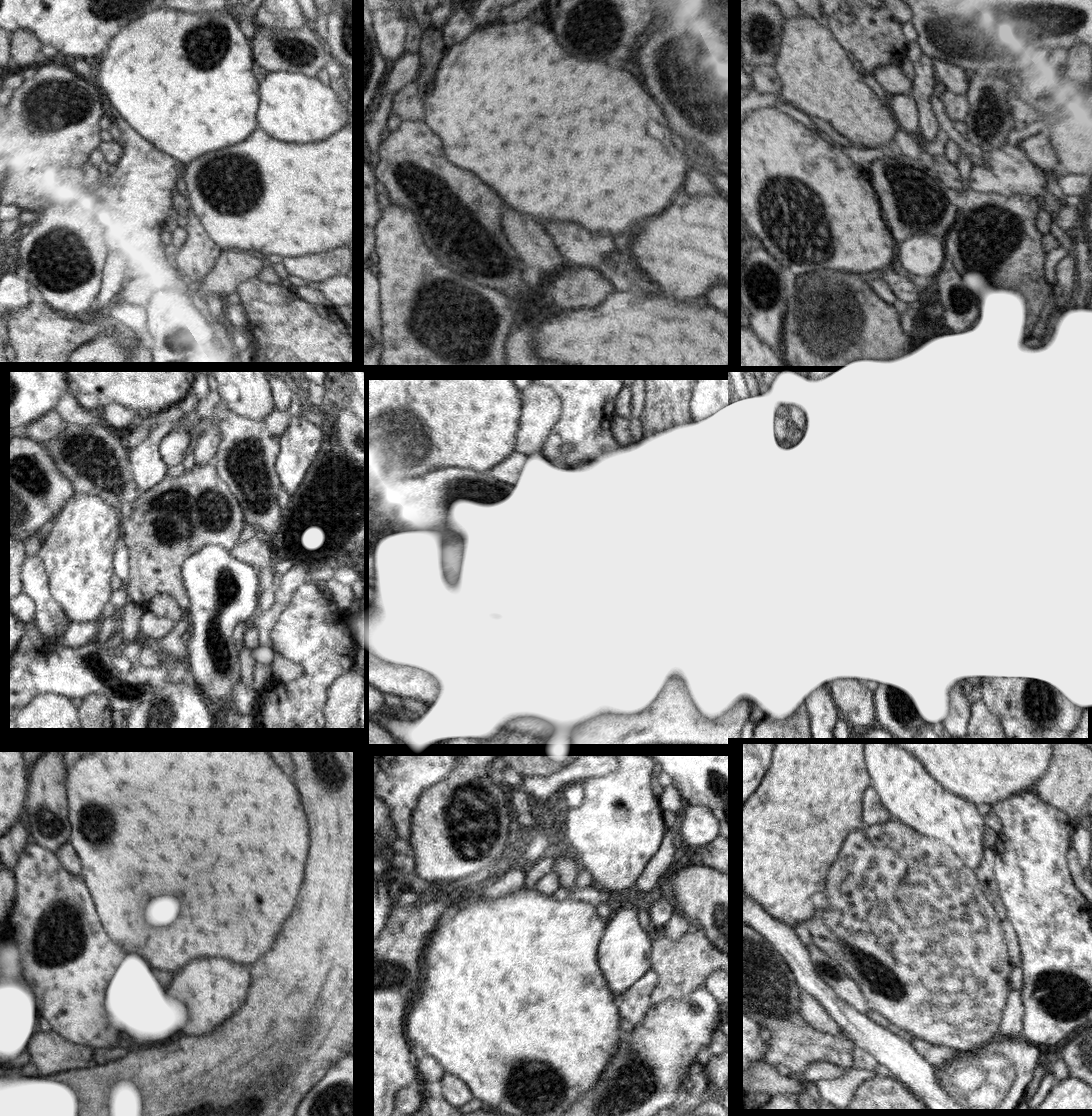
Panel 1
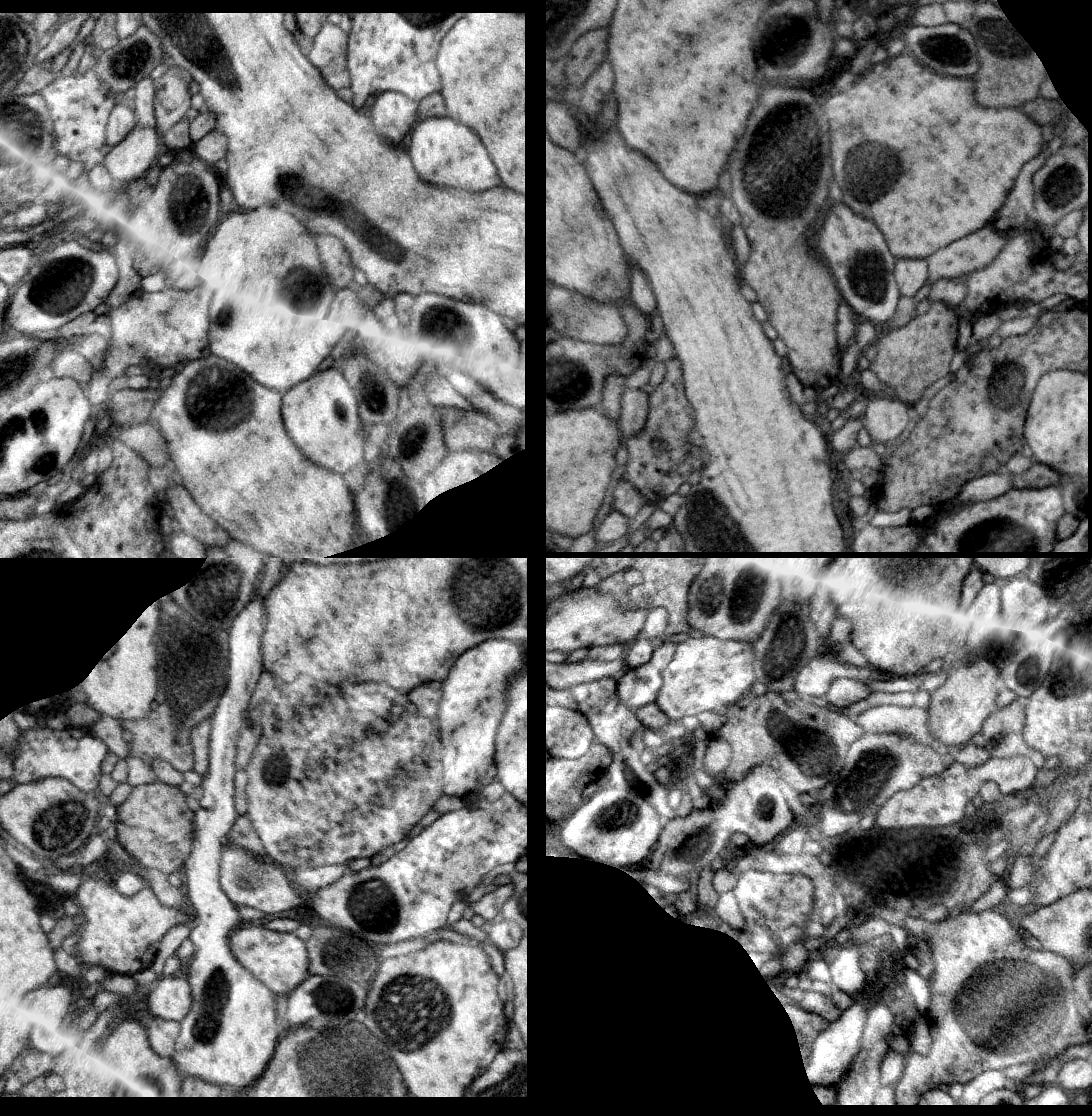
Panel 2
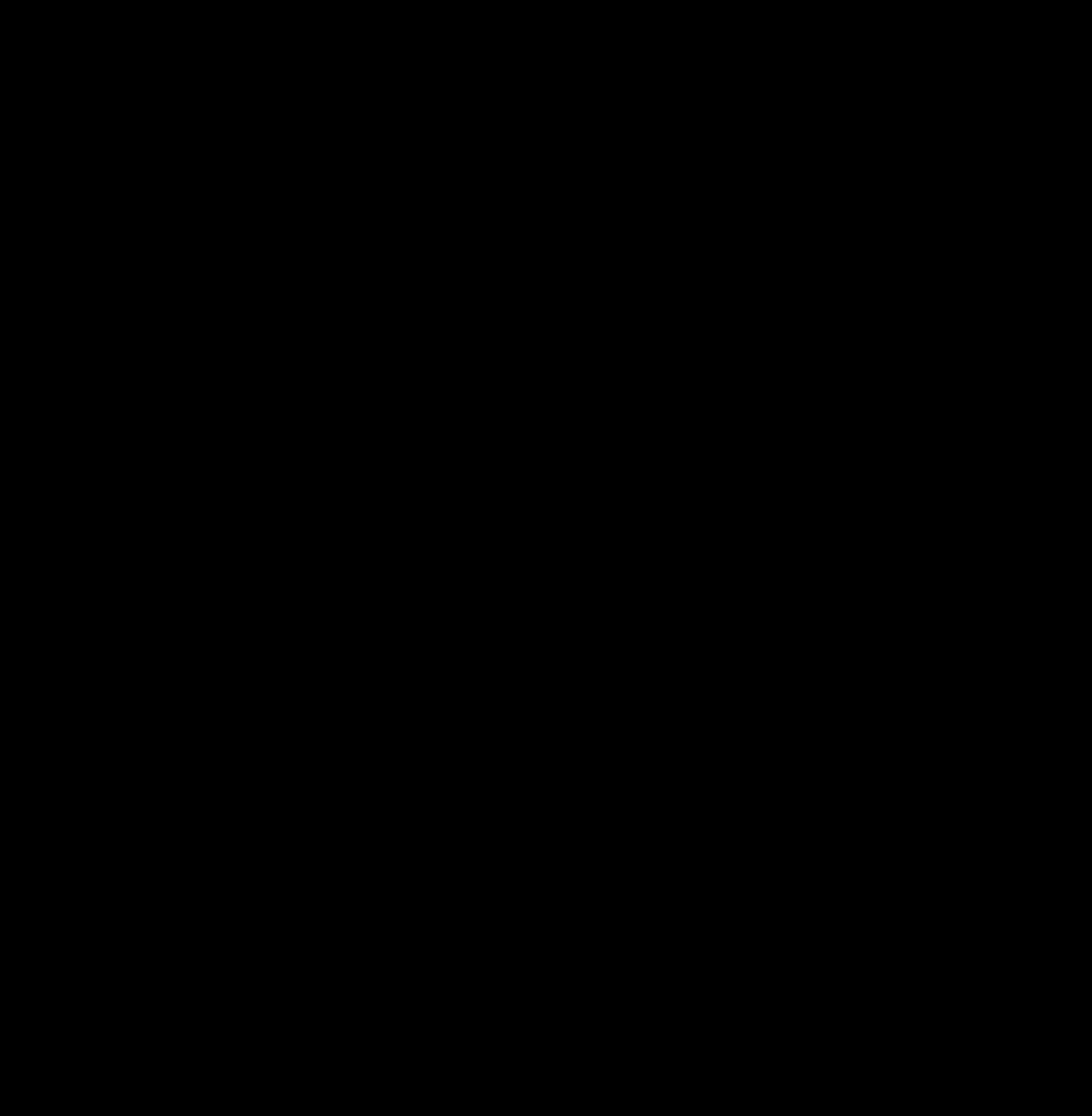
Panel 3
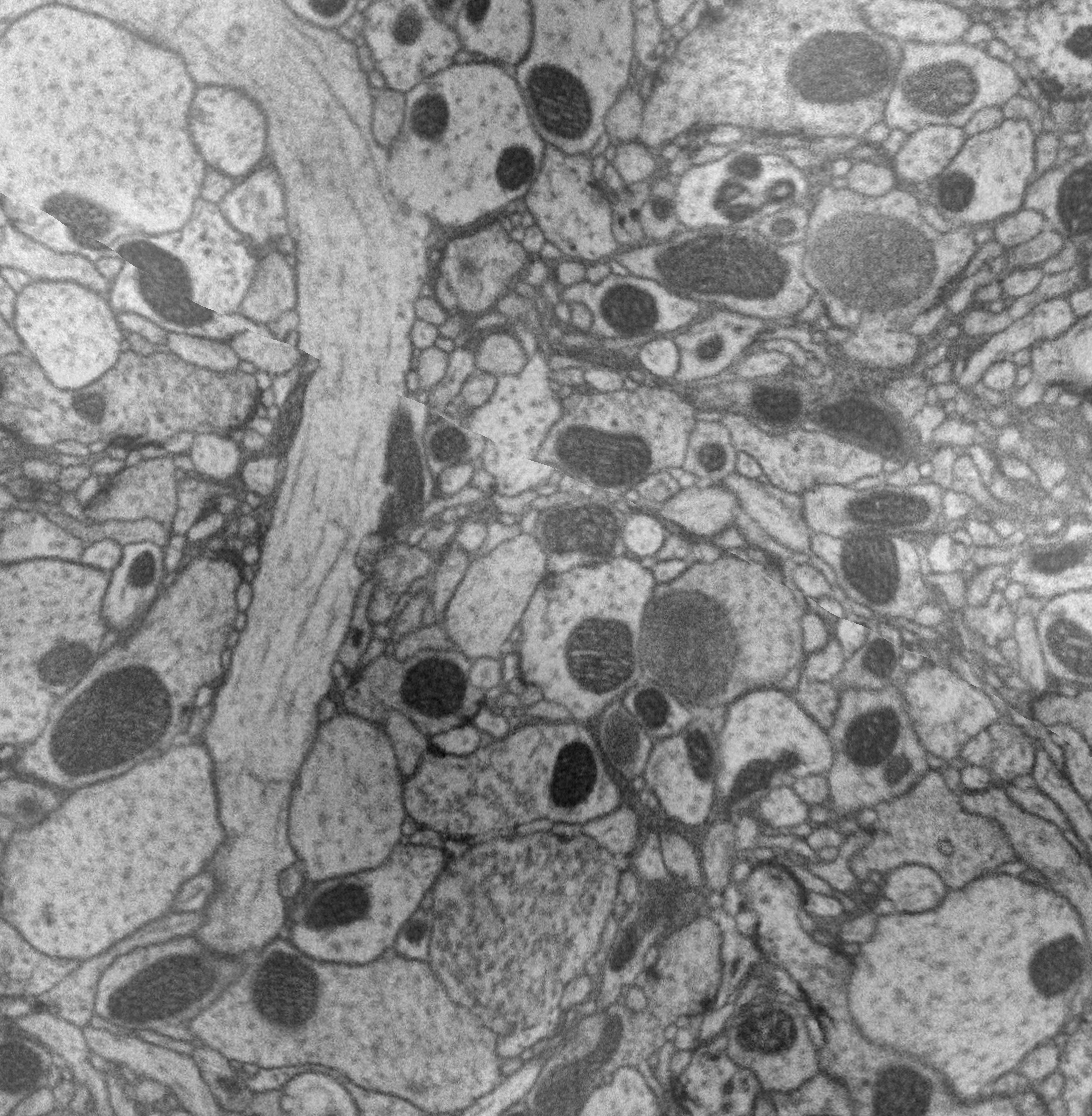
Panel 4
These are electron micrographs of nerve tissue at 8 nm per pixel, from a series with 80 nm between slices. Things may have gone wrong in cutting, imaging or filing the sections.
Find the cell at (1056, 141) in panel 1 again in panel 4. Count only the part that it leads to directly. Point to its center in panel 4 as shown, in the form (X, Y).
(502, 353)

